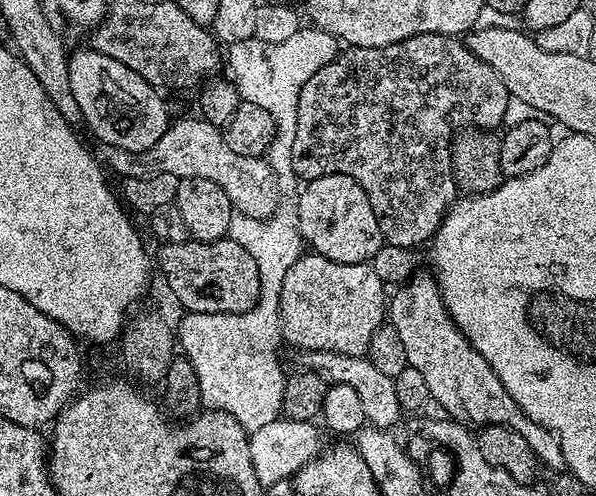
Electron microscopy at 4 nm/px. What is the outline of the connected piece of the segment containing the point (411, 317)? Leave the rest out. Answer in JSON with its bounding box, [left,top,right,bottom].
[387,274,566,473]

